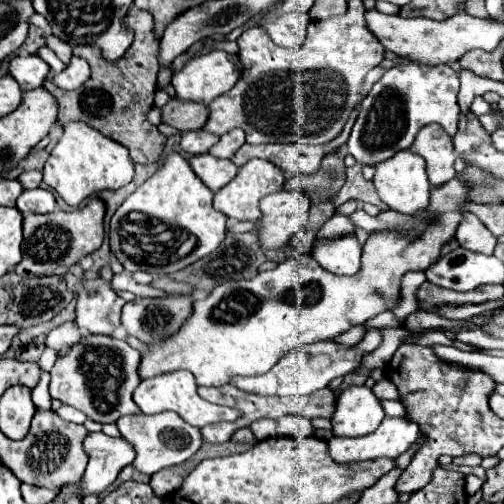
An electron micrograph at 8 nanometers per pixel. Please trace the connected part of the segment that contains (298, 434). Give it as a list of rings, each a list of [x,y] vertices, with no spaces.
[[[288,415],[288,417],[282,417],[278,421],[278,437],[294,437],[294,439],[308,439],[314,435],[314,427],[308,419],[304,417],[294,417],[294,415]]]

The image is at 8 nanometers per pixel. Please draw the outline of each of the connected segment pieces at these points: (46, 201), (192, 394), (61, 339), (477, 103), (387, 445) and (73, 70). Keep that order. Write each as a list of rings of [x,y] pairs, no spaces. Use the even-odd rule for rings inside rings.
[[[32,189],[32,191],[24,191],[18,201],[16,207],[20,213],[52,213],[56,209],[56,201],[52,191],[48,189]]]
[[[174,371],[174,373],[168,373],[168,375],[160,375],[156,379],[142,381],[134,391],[134,403],[140,407],[142,413],[174,411],[186,423],[190,423],[194,427],[204,427],[204,425],[210,425],[210,423],[216,423],[216,421],[236,421],[242,415],[238,409],[220,407],[220,405],[212,405],[212,403],[204,401],[196,393],[196,389],[198,389],[198,385],[192,379],[192,375],[188,375],[188,371]]]
[[[64,323],[60,327],[56,327],[54,331],[48,333],[46,337],[46,347],[54,349],[56,355],[64,355],[72,345],[76,345],[76,341],[80,341],[78,335],[78,327],[74,323]]]
[[[482,96],[476,97],[471,106],[470,111],[476,116],[481,116],[487,113],[496,113],[492,106],[486,102]]]
[[[384,417],[380,427],[364,437],[332,437],[330,457],[338,463],[368,461],[378,457],[396,459],[420,437],[420,427],[406,417]]]
[[[72,57],[68,67],[58,75],[54,73],[50,79],[56,87],[72,91],[72,89],[78,89],[88,79],[88,75],[90,75],[88,63],[84,63],[84,59],[80,59],[80,57]]]

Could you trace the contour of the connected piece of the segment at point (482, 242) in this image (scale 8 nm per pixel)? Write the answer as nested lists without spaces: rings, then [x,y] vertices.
[[[472,213],[464,215],[464,219],[460,221],[460,227],[456,229],[456,239],[464,249],[472,249],[472,251],[484,253],[484,255],[492,255],[494,247],[498,243],[498,239]]]

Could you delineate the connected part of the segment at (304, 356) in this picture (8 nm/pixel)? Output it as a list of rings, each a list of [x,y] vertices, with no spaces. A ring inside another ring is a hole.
[[[370,329],[364,335],[364,339],[354,347],[342,347],[342,345],[336,345],[332,341],[304,345],[300,349],[288,351],[288,355],[284,355],[282,361],[278,361],[268,373],[256,375],[256,377],[246,377],[246,379],[234,379],[232,383],[242,391],[258,393],[258,395],[310,395],[318,389],[328,387],[328,383],[334,377],[342,377],[342,375],[356,371],[362,365],[362,357],[366,353],[372,353],[380,345],[380,341],[382,341],[380,331]]]

